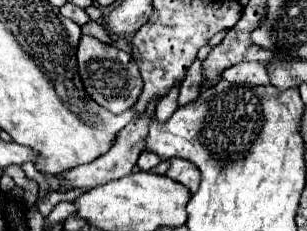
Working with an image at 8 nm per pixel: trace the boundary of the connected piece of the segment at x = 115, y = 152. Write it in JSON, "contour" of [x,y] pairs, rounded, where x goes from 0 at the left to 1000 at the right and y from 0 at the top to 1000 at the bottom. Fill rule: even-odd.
{"contour":[[[459,502],[453,519],[433,519],[420,528],[381,589],[368,641],[355,658],[342,658],[336,675],[322,675],[316,693],[290,701],[290,710],[270,710],[270,719],[251,719],[251,727],[231,727],[218,745],[199,745],[199,753],[147,753],[147,779],[153,779],[153,840],[166,831],[192,831],[205,814],[303,814],[303,805],[329,805],[355,779],[381,779],[381,771],[401,771],[407,753],[420,753],[433,736],[433,719],[446,710],[446,684],[453,667],[466,658],[459,641],[459,606],[472,597],[472,519],[485,519],[485,502]]]}

